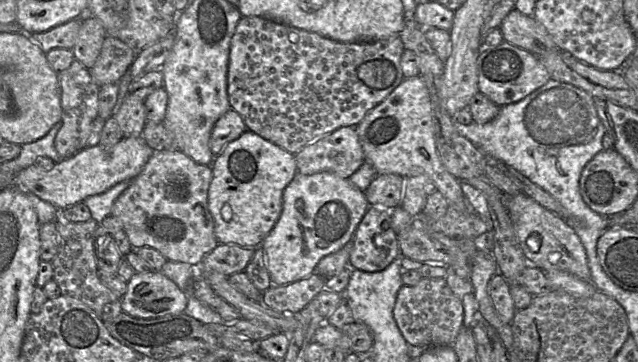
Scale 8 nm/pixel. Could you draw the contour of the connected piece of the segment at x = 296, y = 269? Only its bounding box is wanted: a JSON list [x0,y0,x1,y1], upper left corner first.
[260,172,370,286]

